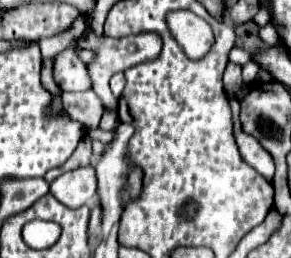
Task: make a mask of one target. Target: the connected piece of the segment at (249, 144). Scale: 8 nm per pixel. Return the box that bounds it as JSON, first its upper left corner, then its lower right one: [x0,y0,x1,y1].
[232,99,274,179]

